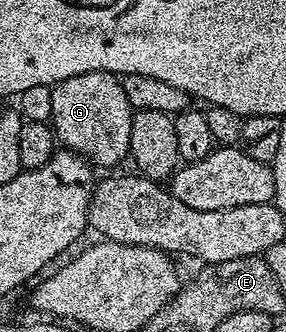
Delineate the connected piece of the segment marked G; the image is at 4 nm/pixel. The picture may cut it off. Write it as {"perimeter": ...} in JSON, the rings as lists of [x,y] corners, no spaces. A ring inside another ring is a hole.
{"perimeter":[[[89,71],[85,75],[73,75],[54,86],[51,94],[53,95],[53,115],[49,124],[62,148],[70,149],[71,152],[86,157],[88,162],[95,167],[115,165],[122,157],[124,160],[130,154],[129,131],[133,110],[129,99],[125,99],[123,82],[116,74]]]}

